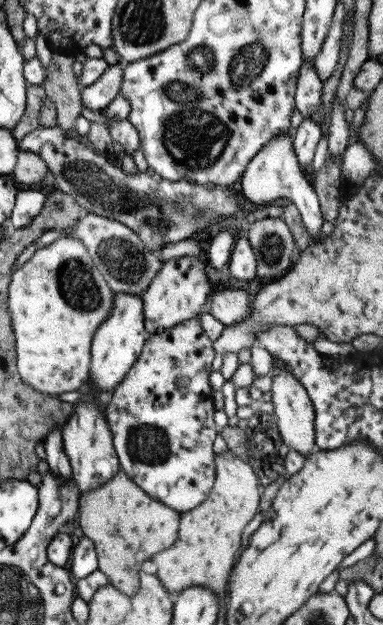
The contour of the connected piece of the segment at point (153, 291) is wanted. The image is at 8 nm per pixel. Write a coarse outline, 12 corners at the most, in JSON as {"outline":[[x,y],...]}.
{"outline":[[199,256],[163,261],[141,294],[148,338],[200,317]]}

